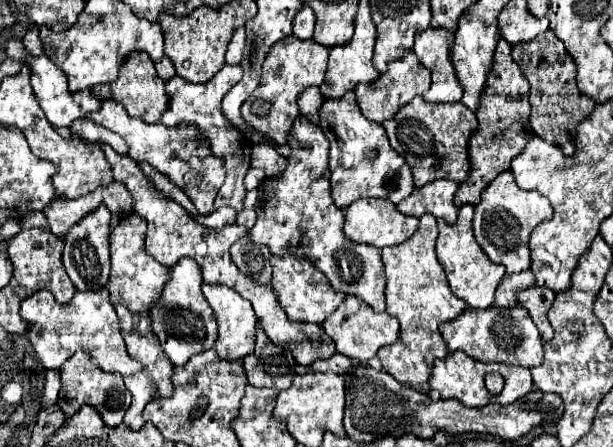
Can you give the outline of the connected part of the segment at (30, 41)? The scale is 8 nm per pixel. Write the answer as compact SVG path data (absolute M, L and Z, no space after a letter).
M31 23L31 25L27 25L27 33L25 33L25 37L23 37L23 43L25 43L25 49L29 49L31 53L35 53L35 55L41 55L43 53L43 47L41 47L41 41L39 41L39 33L37 33L39 29Z

